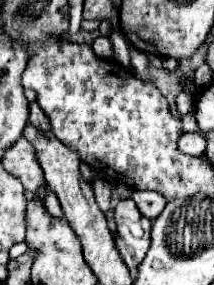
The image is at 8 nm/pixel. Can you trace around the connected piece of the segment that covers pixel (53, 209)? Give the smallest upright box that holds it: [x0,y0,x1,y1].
[45,191,63,219]

